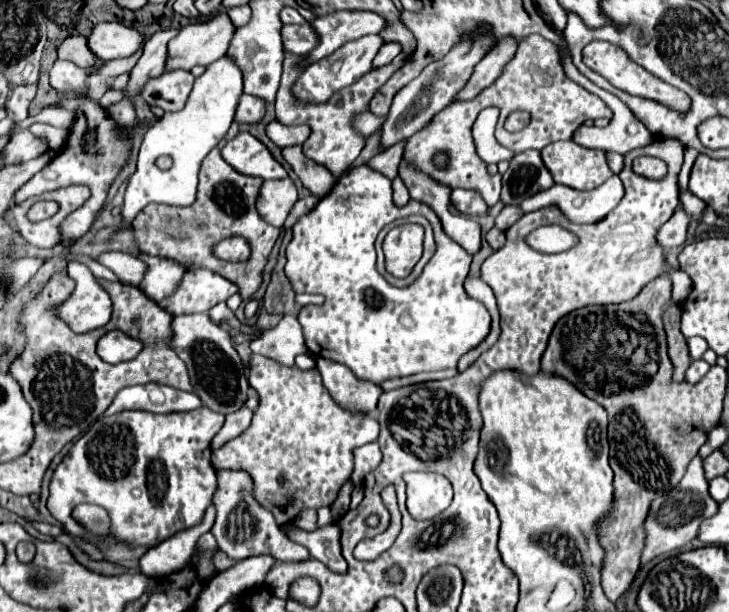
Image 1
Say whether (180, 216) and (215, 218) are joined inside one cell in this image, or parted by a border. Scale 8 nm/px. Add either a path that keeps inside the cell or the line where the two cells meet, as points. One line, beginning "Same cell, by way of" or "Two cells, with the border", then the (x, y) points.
Same cell, by way of (197, 217)

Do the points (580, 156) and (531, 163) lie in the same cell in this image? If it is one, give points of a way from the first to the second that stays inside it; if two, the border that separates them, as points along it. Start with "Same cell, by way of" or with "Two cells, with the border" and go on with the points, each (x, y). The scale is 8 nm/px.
Two cells, with the border (541, 151), (542, 161), (544, 162), (544, 165), (548, 168), (548, 171), (550, 171), (550, 173), (552, 174), (555, 184)

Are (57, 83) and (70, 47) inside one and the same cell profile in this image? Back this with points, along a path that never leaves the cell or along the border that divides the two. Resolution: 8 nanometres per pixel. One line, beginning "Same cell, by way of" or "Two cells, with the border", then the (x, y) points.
Two cells, with the border (57, 59), (71, 61), (72, 63), (78, 65), (78, 67), (81, 67), (82, 69), (86, 70)

